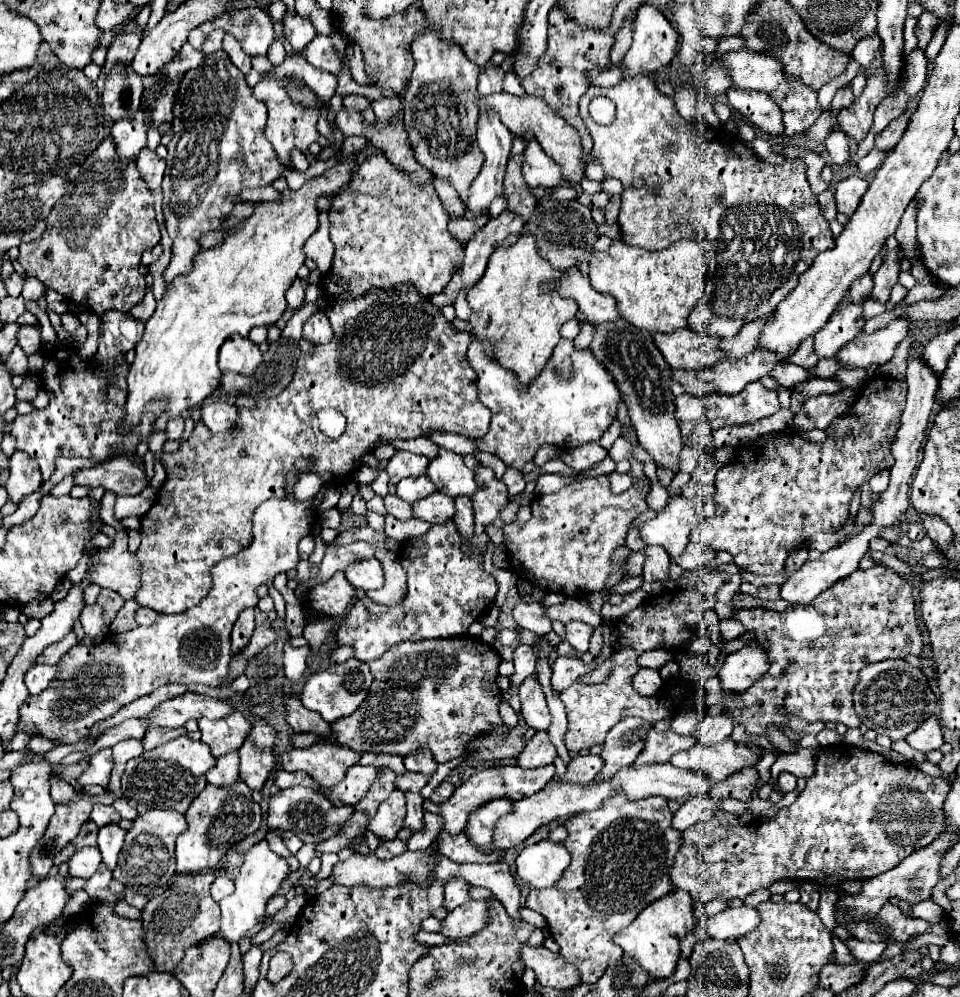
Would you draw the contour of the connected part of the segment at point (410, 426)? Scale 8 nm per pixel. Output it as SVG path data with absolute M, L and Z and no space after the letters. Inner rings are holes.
M398 284L390 290L382 290L382 288L372 288L368 290L364 296L358 296L356 300L346 300L342 304L332 304L328 308L328 316L332 318L332 330L334 330L334 338L330 344L312 344L314 352L312 354L302 354L298 364L296 364L296 372L292 382L286 386L286 390L282 394L278 394L276 398L266 398L266 400L256 400L256 408L248 410L248 408L238 408L238 420L234 430L230 432L220 432L214 434L210 432L202 422L198 422L190 434L190 438L174 452L174 454L166 454L162 456L162 464L168 472L162 490L158 492L158 498L154 502L154 506L144 514L142 518L142 544L138 548L138 558L142 560L142 564L146 564L146 572L144 572L144 580L142 580L142 588L136 594L136 600L140 606L152 608L156 612L164 612L164 614L180 614L186 612L188 608L192 608L194 604L198 604L206 592L210 590L210 568L212 564L216 564L218 560L238 554L242 548L246 548L252 540L252 516L254 510L268 498L284 498L286 494L286 476L290 474L292 468L300 468L300 472L314 472L318 474L326 484L332 484L336 480L336 484L340 484L346 476L346 480L350 476L354 476L360 458L372 450L372 446L376 444L388 444L390 440L414 440L420 436L430 436L432 432L454 432L454 434L462 434L466 438L484 438L488 434L490 428L490 410L478 400L478 390L476 390L476 372L470 368L470 364L466 362L466 350L470 344L470 332L460 332L456 330L440 312L438 306L434 306L430 302L430 298L422 296L412 284ZM322 408L336 408L346 416L346 430L338 440L328 438L326 434L320 432L318 428L318 410Z

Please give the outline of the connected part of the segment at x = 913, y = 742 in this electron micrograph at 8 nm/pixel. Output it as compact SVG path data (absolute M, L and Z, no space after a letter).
M934 716L928 718L920 728L916 728L916 730L906 738L906 742L908 742L914 750L920 750L920 752L938 750L938 748L944 744L942 728L940 728L938 720L936 720Z

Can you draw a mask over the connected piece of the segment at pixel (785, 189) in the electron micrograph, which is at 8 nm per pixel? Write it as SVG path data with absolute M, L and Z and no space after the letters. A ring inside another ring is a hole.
M634 76L634 78L626 78L622 80L620 84L612 86L612 88L598 88L598 94L602 96L608 96L614 104L616 104L616 118L610 126L600 126L596 124L588 113L588 105L585 103L585 94L579 101L579 115L586 124L586 128L590 130L590 136L594 140L594 148L592 148L592 158L596 162L600 162L600 166L604 168L604 176L610 176L610 178L618 178L622 180L624 184L624 192L622 192L622 206L620 206L620 234L622 234L622 240L626 244L632 244L632 246L640 246L640 248L646 248L646 250L662 250L666 246L670 246L672 242L680 240L680 238L690 238L690 240L696 240L704 252L704 258L706 258L706 264L708 264L708 272L706 272L706 288L704 288L704 296L702 300L694 306L688 322L690 322L690 328L696 330L698 334L712 334L712 336L720 336L720 338L730 338L734 334L740 332L740 328L746 324L746 322L752 322L760 316L766 316L770 312L776 310L776 306L788 296L790 290L794 290L794 286L798 284L798 276L802 272L806 272L806 268L814 262L814 258L828 250L828 248L834 248L834 238L832 238L832 232L828 228L828 222L824 220L824 216L820 214L820 208L818 208L818 200L816 196L812 194L810 186L808 186L808 180L806 180L806 164L802 160L786 160L784 164L768 164L764 160L760 160L752 149L746 147L741 139L737 137L735 146L732 142L733 134L726 132L726 142L719 132L716 134L714 130L709 127L701 128L697 125L686 122L682 116L677 112L674 106L674 101L666 94L662 94L654 80L650 76ZM634 178L642 178L644 180L644 186L642 188L628 188L628 184L634 180Z

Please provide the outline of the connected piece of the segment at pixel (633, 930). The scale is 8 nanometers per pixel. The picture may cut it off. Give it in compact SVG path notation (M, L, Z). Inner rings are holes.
M672 890L670 896L656 900L646 910L642 910L632 924L614 934L614 942L624 950L624 954L638 960L638 964L650 974L650 978L660 980L668 978L676 970L676 962L680 958L680 940L694 926L694 906L690 904L690 896L686 892Z

